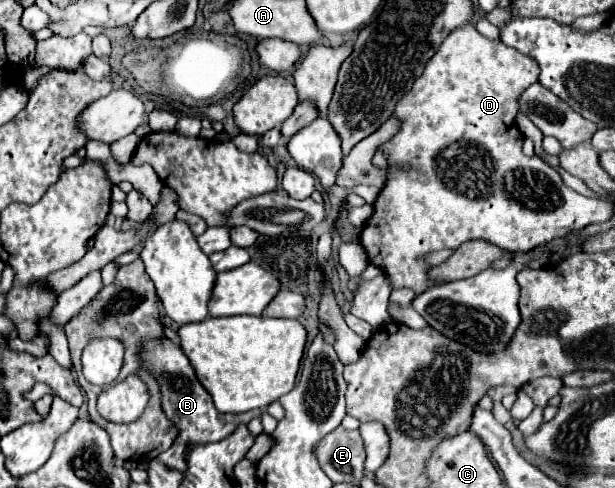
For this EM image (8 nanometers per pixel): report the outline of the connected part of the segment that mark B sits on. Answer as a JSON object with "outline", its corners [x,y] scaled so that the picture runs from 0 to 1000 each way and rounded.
{"outline":[[[267,693],[267,705],[237,705],[231,721],[234,746],[247,758],[250,770],[257,770],[260,795],[263,795],[263,832],[270,852],[293,877],[293,893],[280,910],[276,922],[260,930],[254,943],[263,947],[273,959],[286,959],[289,967],[302,967],[302,922],[309,910],[338,910],[338,906],[358,906],[367,893],[374,893],[390,869],[403,869],[410,857],[423,852],[423,840],[407,840],[397,848],[361,848],[351,840],[345,811],[338,811],[338,799],[322,783],[319,762],[302,734],[302,725],[283,709],[273,693]]]}

